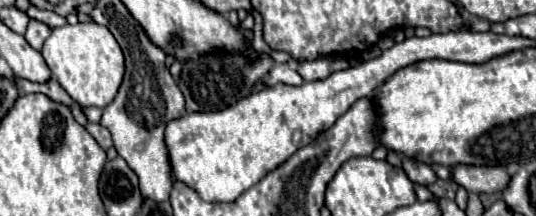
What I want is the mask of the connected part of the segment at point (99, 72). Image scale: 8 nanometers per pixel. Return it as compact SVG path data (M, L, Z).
M77 23L77 25L63 25L55 27L49 39L45 41L41 55L51 69L53 77L59 85L69 93L73 101L81 107L105 107L117 95L117 89L123 81L125 61L121 47L117 45L115 37L109 29L97 23Z

